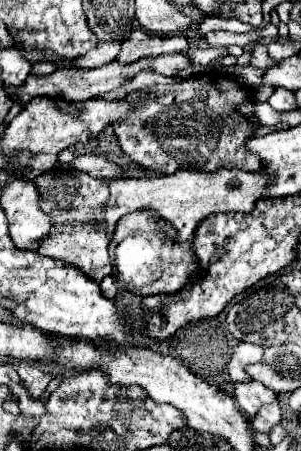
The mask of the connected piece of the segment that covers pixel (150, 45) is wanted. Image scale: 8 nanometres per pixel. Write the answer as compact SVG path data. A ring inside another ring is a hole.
M133 30L127 38L123 38L121 52L117 56L119 64L131 64L139 58L145 56L159 56L167 52L179 52L181 40L179 36L159 36L159 34L149 34L143 30Z

